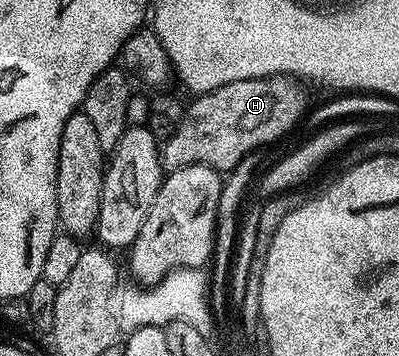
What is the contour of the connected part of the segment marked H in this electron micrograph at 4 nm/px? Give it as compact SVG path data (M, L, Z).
M290 76L233 80L221 88L200 94L178 119L176 131L161 146L164 171L201 164L220 172L234 170L236 164L254 150L283 138L299 122L307 106L307 94Z

